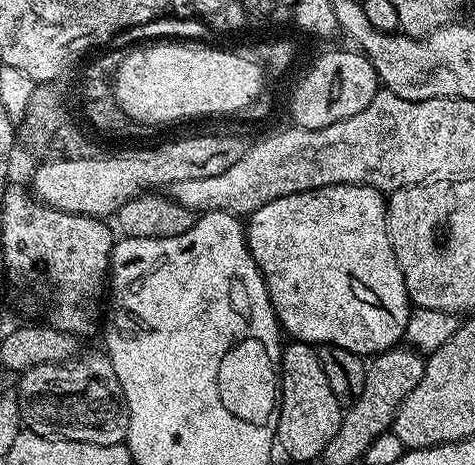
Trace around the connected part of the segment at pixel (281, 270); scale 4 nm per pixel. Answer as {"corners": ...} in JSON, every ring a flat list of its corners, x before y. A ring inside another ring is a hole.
{"corners":[[332,184,317,188,313,192,287,194,283,198,275,198,275,202,267,202,267,206,259,206,259,210,249,213,245,224,245,237,249,243,251,256,255,258,257,268,265,279,265,285,269,291,269,301,273,303,273,313,277,316,278,325,288,335,290,332,293,335,290,337,294,341,314,346,322,344,343,346,343,350,351,350,356,356,362,358,372,358,378,352,387,352,402,343,405,327,409,321,411,301,403,282,403,270,399,270,399,262,395,258,395,250,391,246,389,227,385,221,386,207,386,197,378,188,372,188,366,184]]}

